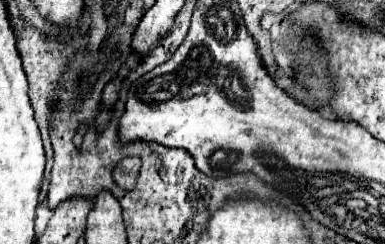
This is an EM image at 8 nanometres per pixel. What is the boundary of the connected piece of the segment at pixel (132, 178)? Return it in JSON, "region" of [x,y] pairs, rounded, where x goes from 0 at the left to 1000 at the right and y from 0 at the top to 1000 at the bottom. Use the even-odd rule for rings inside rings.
{"region":[[[322,648],[301,672],[301,689],[291,697],[291,730],[296,746],[322,770],[327,787],[348,779],[353,770],[353,738],[358,738],[358,705],[364,705],[364,680],[369,680],[369,656],[358,648]]]}

